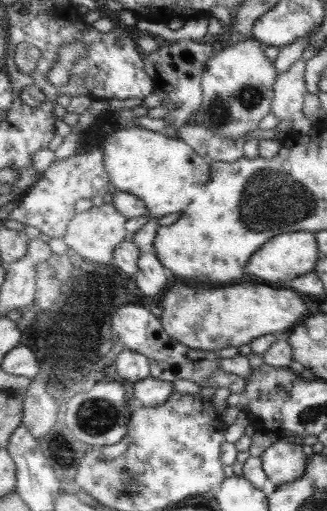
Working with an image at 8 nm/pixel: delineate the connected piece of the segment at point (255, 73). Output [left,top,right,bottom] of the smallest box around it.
[194,36,277,138]

